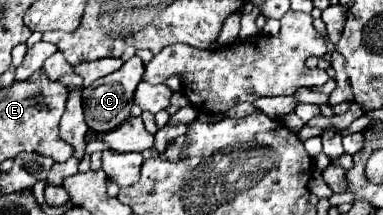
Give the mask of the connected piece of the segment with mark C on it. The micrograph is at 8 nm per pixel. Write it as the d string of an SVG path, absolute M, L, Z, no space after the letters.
M139 56L129 58L117 72L99 78L97 82L93 82L91 86L87 86L83 90L83 110L85 110L85 122L91 130L95 132L109 132L113 128L117 128L119 124L123 124L123 120L127 120L131 116L131 106L133 106L133 94L137 84L141 82L141 76L145 72L145 64L141 62Z

